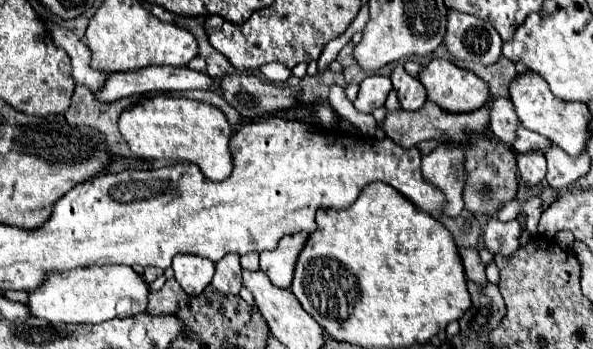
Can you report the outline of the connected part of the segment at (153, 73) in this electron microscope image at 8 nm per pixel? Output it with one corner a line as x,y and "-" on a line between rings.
145,67
129,73
111,73
103,87
93,93
101,103
113,103
117,99
135,95
135,93
153,93
153,91
191,91
191,89
209,89
215,83
205,73
191,69
169,69
169,67

